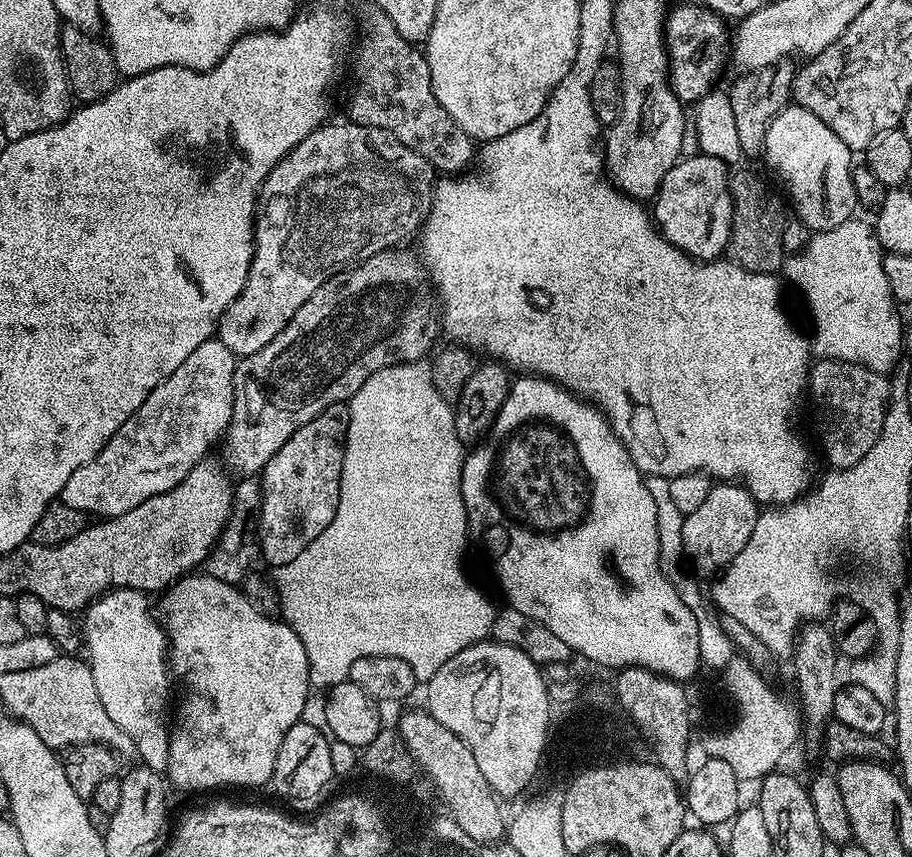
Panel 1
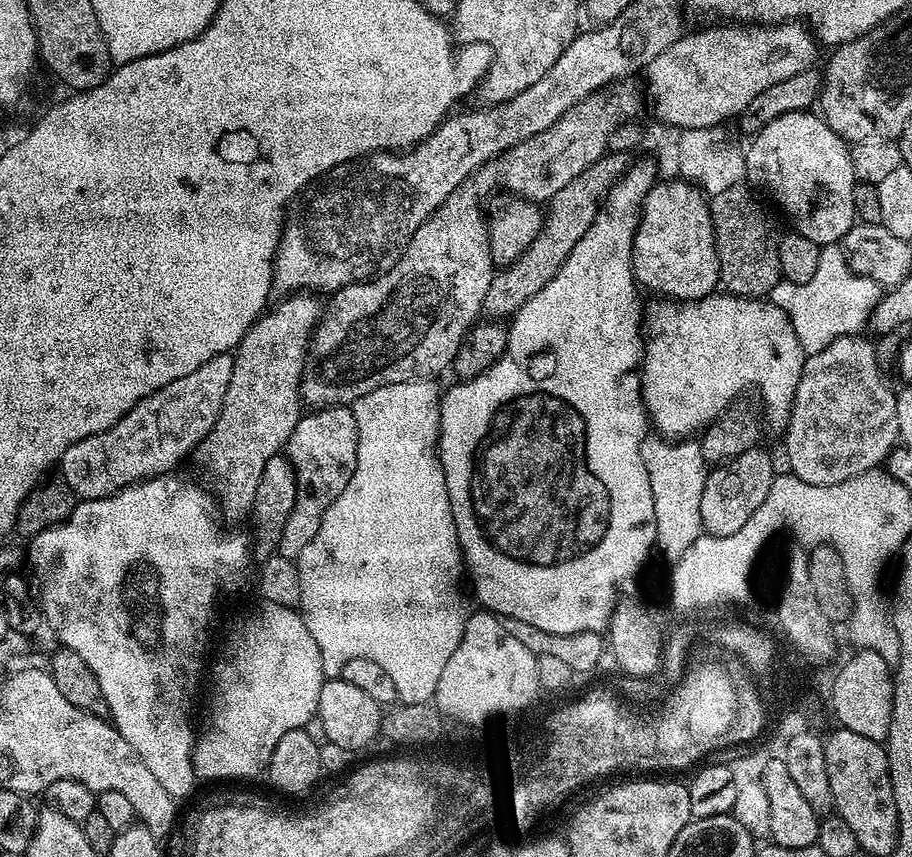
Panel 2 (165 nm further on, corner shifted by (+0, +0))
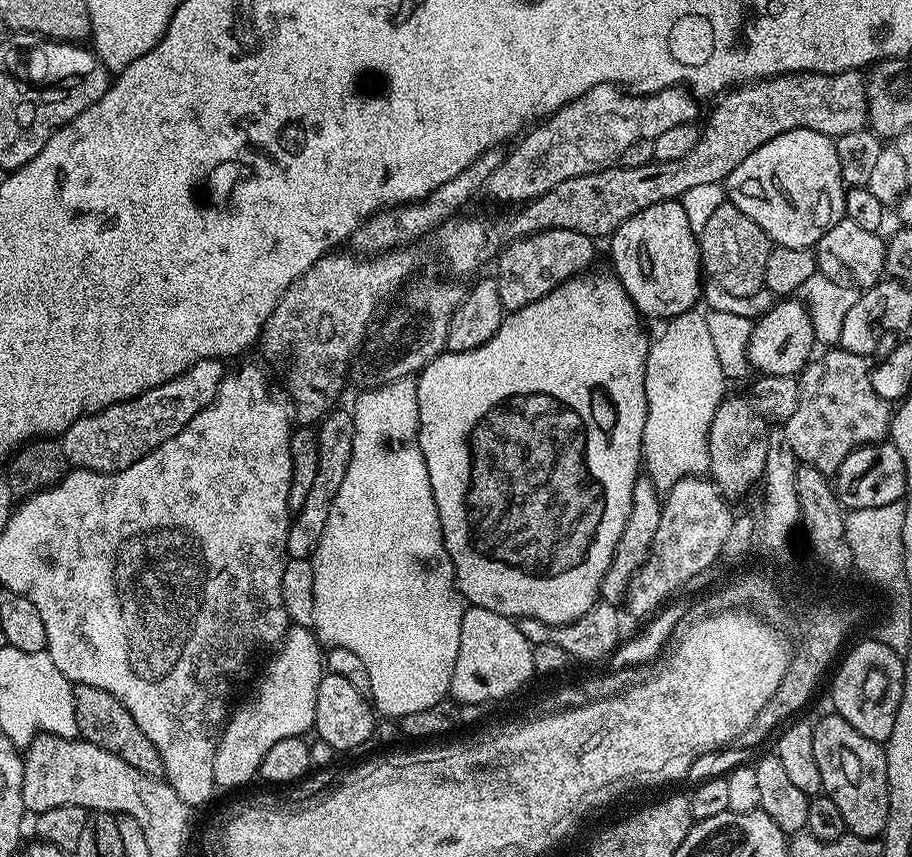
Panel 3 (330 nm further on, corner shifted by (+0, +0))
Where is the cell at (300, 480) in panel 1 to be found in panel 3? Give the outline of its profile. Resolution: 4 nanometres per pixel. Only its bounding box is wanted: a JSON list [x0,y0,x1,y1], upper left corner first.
[287,411,354,560]

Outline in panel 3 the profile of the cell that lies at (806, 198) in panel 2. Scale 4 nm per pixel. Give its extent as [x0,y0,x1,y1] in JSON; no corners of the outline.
[726,128,846,249]

